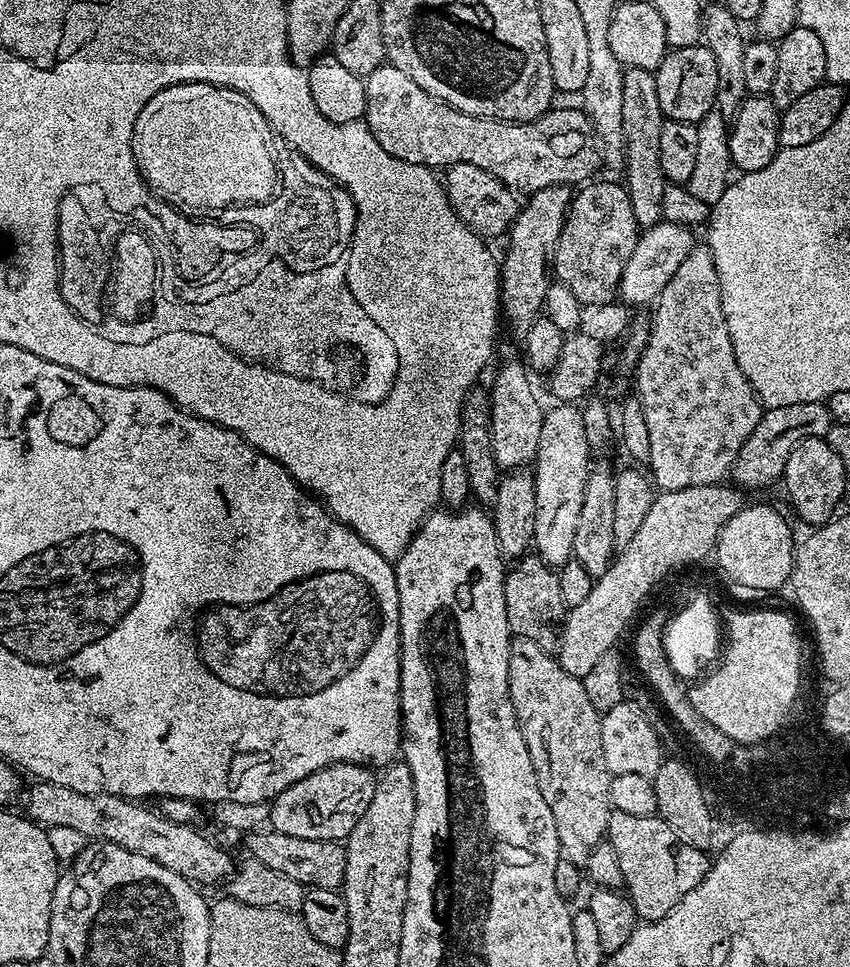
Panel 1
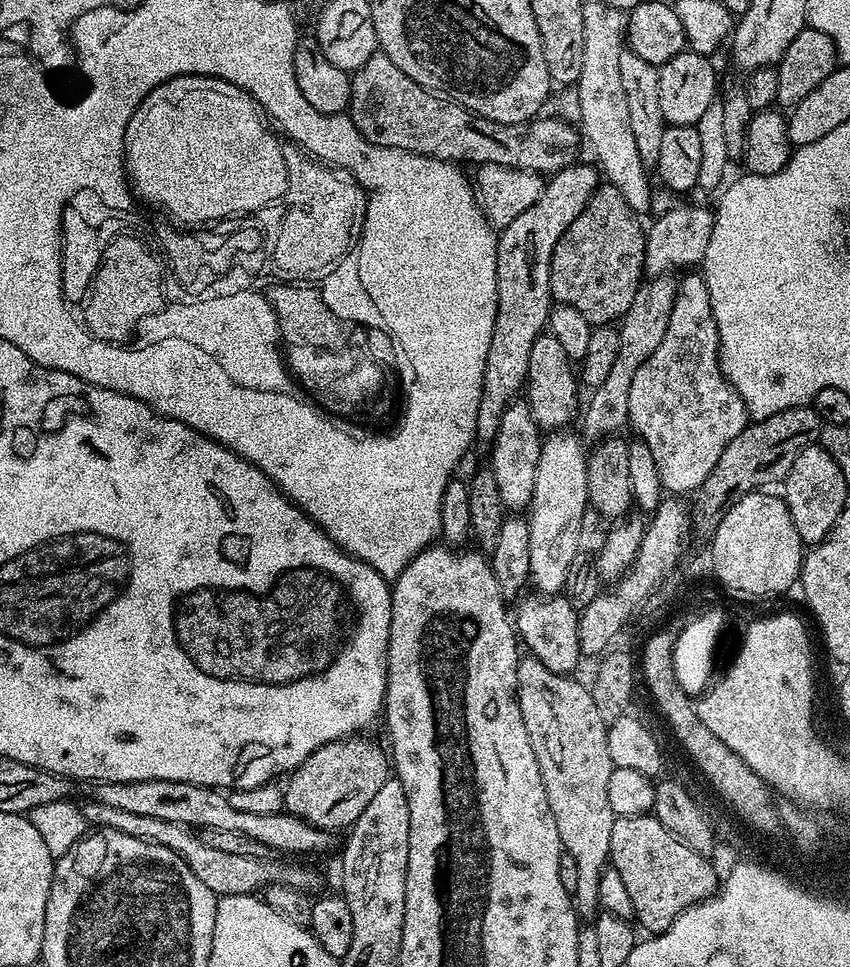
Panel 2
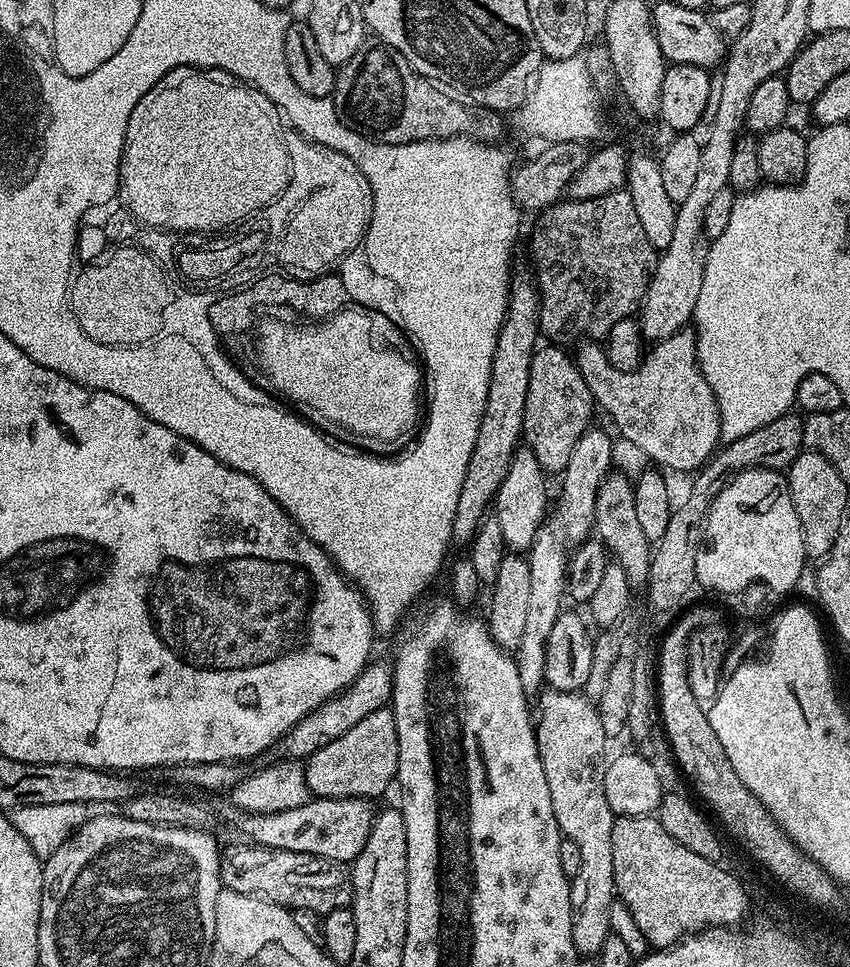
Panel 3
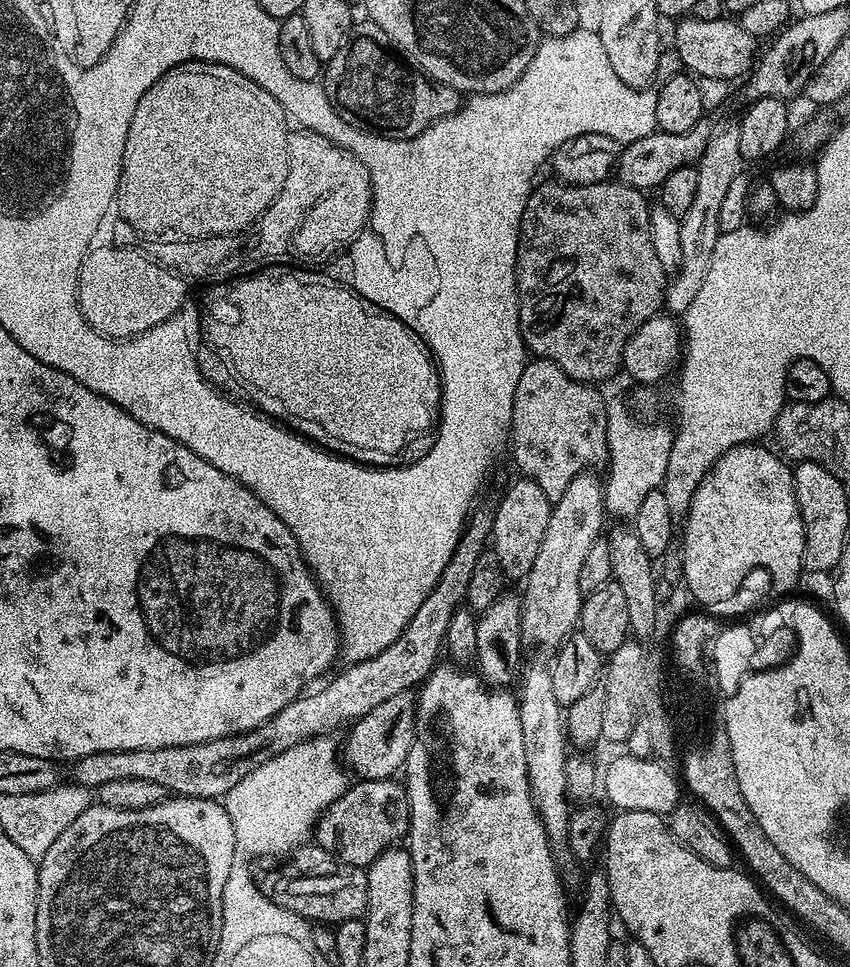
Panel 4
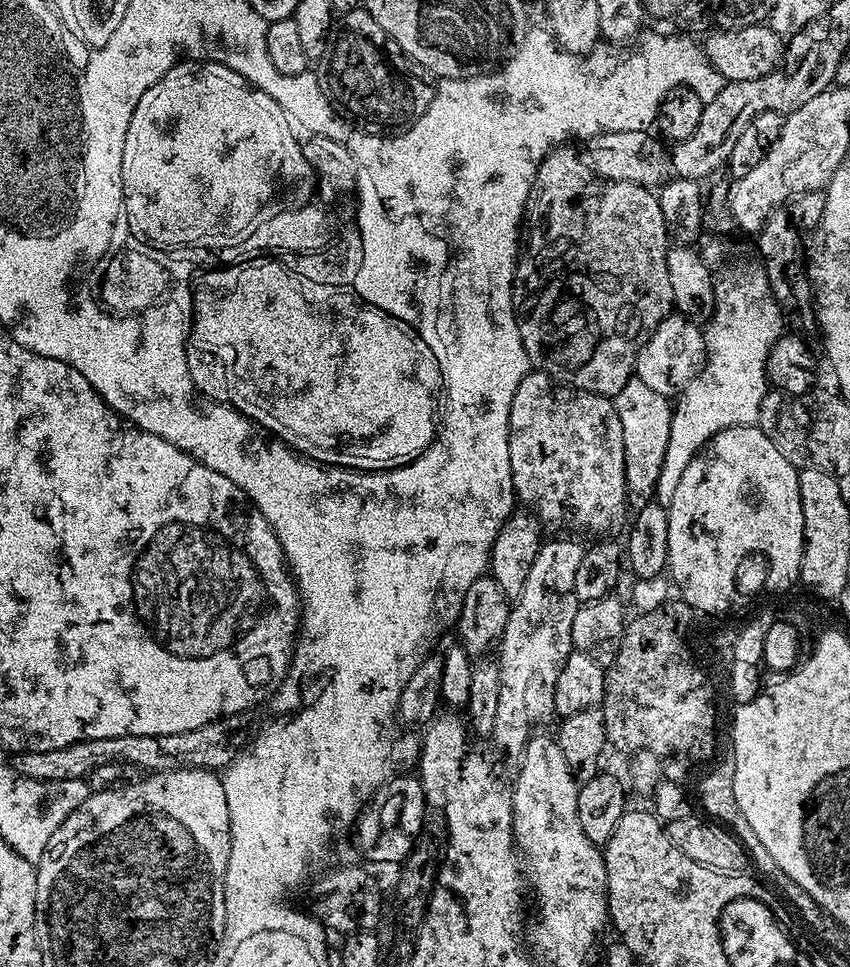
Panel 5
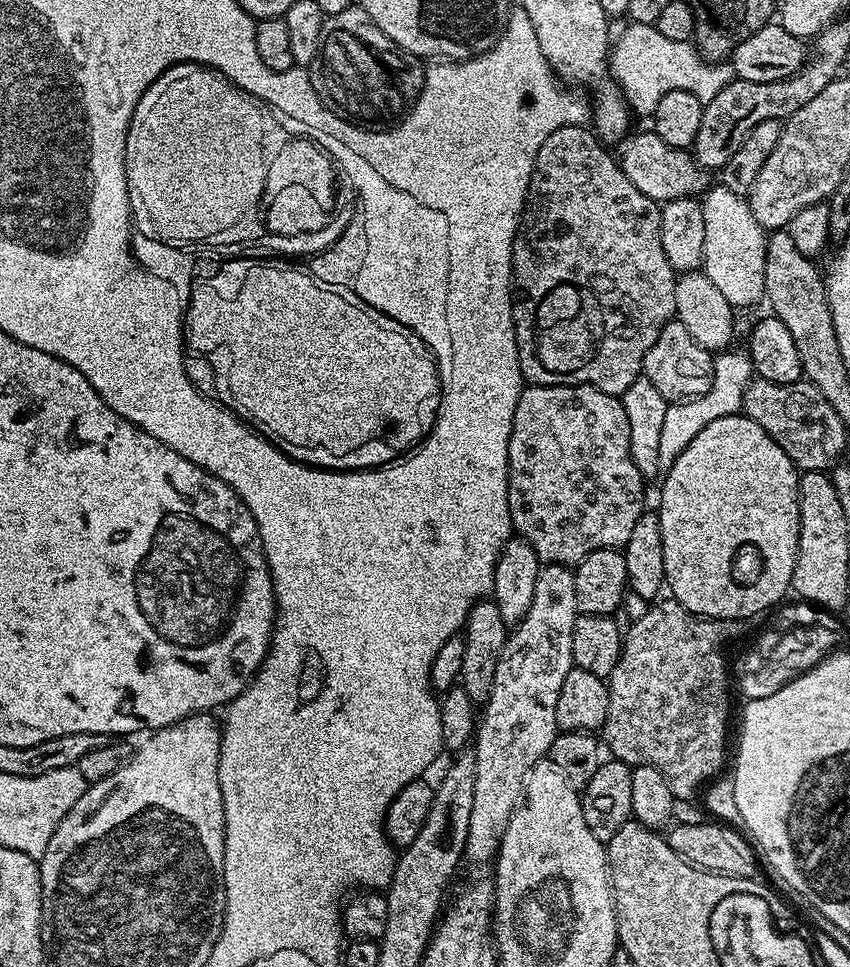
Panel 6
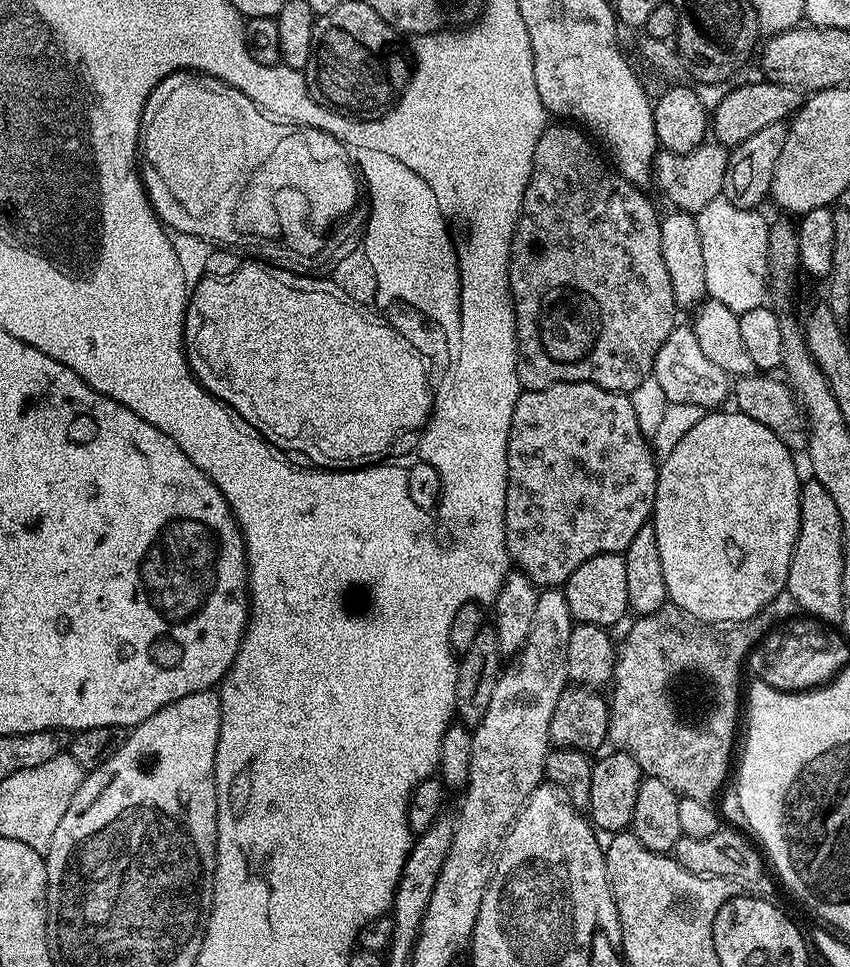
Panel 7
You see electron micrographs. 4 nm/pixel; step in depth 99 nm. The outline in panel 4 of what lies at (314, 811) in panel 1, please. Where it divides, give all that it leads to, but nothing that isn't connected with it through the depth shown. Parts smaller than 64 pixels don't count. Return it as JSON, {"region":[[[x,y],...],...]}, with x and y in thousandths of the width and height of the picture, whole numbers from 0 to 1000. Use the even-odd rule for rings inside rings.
{"region":[[[485,714],[464,718],[464,722],[454,722],[449,730],[440,730],[435,738],[413,750],[414,759],[409,770],[406,774],[404,770],[402,782],[424,807],[460,807],[474,795],[489,762],[489,721],[491,717]]]}

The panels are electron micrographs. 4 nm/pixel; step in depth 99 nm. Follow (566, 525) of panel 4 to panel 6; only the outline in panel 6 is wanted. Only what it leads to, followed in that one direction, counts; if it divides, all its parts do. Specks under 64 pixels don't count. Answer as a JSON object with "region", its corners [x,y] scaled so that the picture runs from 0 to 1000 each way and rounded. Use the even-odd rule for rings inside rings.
{"region":[[[640,583],[633,594],[633,602],[628,606],[628,623],[624,623],[624,631],[619,631],[619,639],[606,646],[596,655],[596,662],[593,666],[587,680],[585,680],[585,692],[581,694],[580,711],[575,720],[567,728],[567,739],[564,741],[558,758],[558,772],[560,776],[560,791],[558,792],[558,835],[553,838],[553,858],[548,862],[546,872],[546,889],[555,893],[569,893],[580,888],[584,882],[588,880],[588,872],[595,862],[595,854],[605,842],[605,838],[612,831],[612,826],[616,824],[616,809],[621,806],[621,797],[628,791],[636,789],[644,783],[647,771],[652,763],[656,760],[654,752],[654,735],[656,734],[656,714],[661,714],[661,705],[666,705],[666,697],[671,697],[674,691],[673,686],[673,661],[675,660],[675,643],[680,636],[678,628],[678,597],[672,586],[662,583]]]}

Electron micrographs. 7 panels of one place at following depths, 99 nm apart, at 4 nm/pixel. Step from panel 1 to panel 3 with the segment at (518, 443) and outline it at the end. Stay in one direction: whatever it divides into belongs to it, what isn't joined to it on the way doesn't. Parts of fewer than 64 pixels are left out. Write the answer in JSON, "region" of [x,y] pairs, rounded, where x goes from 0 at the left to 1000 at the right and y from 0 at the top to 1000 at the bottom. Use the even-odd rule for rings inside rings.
{"region":[[[620,461],[608,462],[600,478],[600,486],[595,486],[595,494],[591,494],[591,503],[586,503],[586,511],[581,518],[581,533],[586,536],[586,544],[591,544],[593,566],[599,572],[616,573],[626,566],[631,553],[641,545],[640,528],[645,525],[645,501],[642,489]]]}

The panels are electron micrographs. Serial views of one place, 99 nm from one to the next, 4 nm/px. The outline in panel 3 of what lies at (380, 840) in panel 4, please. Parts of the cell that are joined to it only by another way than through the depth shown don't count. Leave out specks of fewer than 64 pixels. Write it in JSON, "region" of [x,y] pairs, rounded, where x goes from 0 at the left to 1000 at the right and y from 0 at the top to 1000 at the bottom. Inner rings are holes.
{"region":[[[426,823],[384,827],[380,825],[364,825],[356,831],[329,838],[327,840],[289,840],[279,839],[278,856],[284,860],[284,866],[291,867],[298,873],[307,873],[322,879],[351,879],[351,883],[369,883],[385,889],[413,891],[426,883],[426,875],[431,875],[431,867],[435,862],[438,847],[444,842],[444,837],[438,836],[439,828]]]}

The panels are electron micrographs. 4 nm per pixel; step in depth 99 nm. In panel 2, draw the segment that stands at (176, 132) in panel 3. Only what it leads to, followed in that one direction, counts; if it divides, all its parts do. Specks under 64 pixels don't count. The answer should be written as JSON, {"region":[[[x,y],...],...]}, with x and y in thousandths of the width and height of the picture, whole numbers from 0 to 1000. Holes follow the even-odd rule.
{"region":[[[207,79],[187,87],[158,119],[159,124],[151,133],[155,181],[169,203],[193,211],[207,222],[245,226],[284,215],[300,215],[334,194],[336,171],[331,170],[329,157],[325,157],[325,149],[320,149],[326,138],[318,131],[306,107],[271,85],[253,79]]]}

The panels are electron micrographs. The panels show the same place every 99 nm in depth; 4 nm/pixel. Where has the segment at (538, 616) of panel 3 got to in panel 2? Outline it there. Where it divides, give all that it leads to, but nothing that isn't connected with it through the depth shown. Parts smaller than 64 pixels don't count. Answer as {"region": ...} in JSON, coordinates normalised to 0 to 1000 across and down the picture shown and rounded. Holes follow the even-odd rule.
{"region":[[[655,445],[639,454],[628,511],[619,534],[624,544],[624,600],[627,605],[631,603],[629,611],[641,617],[662,613],[671,581],[685,569],[682,549],[687,546],[687,528],[694,525],[692,472],[684,452],[679,448],[678,451],[673,445]]]}

